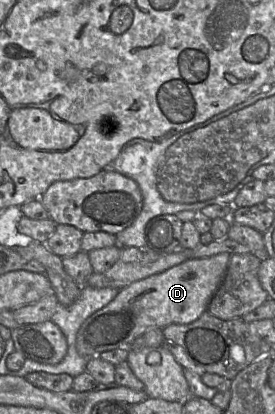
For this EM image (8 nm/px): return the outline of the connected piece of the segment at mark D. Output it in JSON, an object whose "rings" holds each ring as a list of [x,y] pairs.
{"rings":[[[220,253],[205,258],[189,258],[158,274],[135,281],[119,290],[116,297],[89,316],[76,336],[76,348],[87,358],[130,345],[149,328],[170,324],[189,324],[205,311],[221,285],[231,254]]]}

